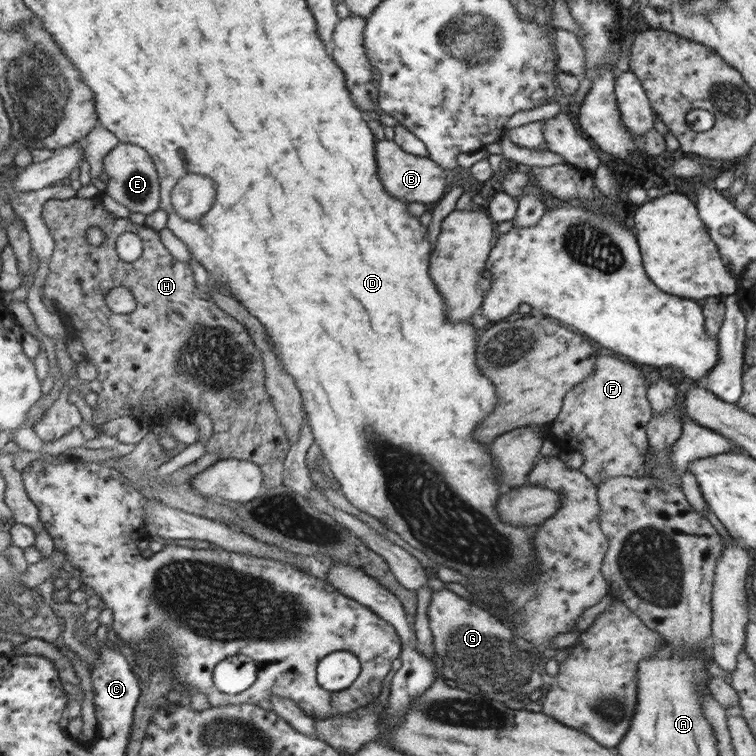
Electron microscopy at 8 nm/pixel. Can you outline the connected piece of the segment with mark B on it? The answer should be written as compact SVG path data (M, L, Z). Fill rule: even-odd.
M382 139L375 144L375 152L379 152L379 181L383 180L382 188L397 200L405 203L437 202L443 196L445 188L445 172L443 168L431 161L429 157L415 156L408 153L400 145L391 140Z

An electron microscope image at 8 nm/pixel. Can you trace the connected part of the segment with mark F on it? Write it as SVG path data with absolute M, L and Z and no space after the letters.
M605 352L595 358L592 375L563 396L561 410L551 421L547 440L563 454L570 450L579 452L583 463L578 470L595 485L604 478L645 475L642 460L648 449L646 426L653 413L646 399L645 379L645 372L632 362L623 362Z

